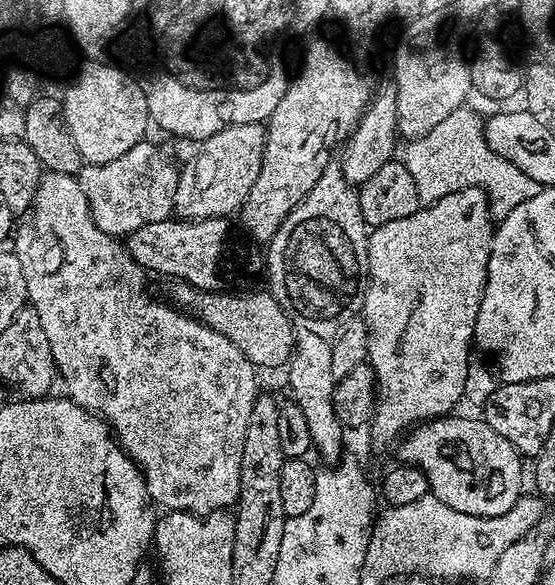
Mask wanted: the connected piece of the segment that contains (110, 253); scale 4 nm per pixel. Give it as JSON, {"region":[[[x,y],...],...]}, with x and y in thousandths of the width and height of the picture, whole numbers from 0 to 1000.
{"region":[[[83,292],[74,303],[67,330],[59,338],[56,371],[59,369],[59,405],[52,410],[45,431],[36,432],[41,455],[41,475],[49,475],[50,518],[67,533],[70,556],[77,561],[90,586],[92,605],[101,622],[101,634],[108,648],[117,648],[123,682],[133,684],[144,697],[180,711],[193,720],[207,737],[207,744],[220,766],[249,793],[261,812],[261,829],[268,838],[268,851],[277,863],[306,875],[344,875],[350,879],[375,879],[396,875],[422,867],[434,843],[434,785],[438,762],[445,742],[445,725],[452,721],[454,697],[467,679],[463,668],[465,631],[441,610],[438,598],[423,591],[402,571],[380,564],[353,544],[342,544],[332,532],[317,533],[297,520],[268,508],[261,494],[265,467],[236,441],[216,409],[195,403],[171,379],[160,364],[157,338],[146,323],[146,309],[137,299],[123,294]]]}

